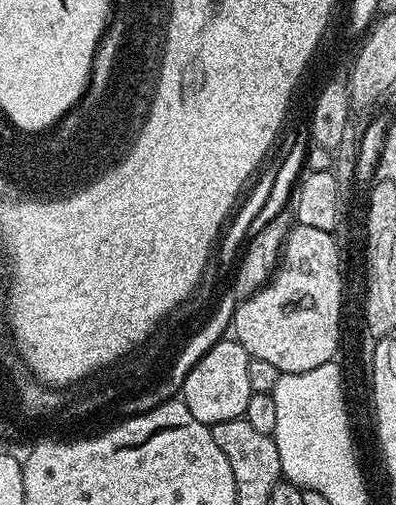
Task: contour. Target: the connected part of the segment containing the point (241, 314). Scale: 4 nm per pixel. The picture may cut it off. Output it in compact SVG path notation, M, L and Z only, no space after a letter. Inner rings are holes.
M291 226L286 232L286 240L282 246L281 258L279 259L273 275L265 287L260 288L254 295L248 296L237 304L234 311L232 335L237 339L240 345L244 345L244 349L248 352L251 359L259 359L260 361L269 361L270 364L276 365L279 373L287 375L288 373L308 373L308 369L316 369L316 365L324 365L331 362L335 358L334 355L340 351L340 340L344 334L344 330L339 326L338 314L338 271L337 271L337 252L334 235L324 229L308 229L307 227Z

